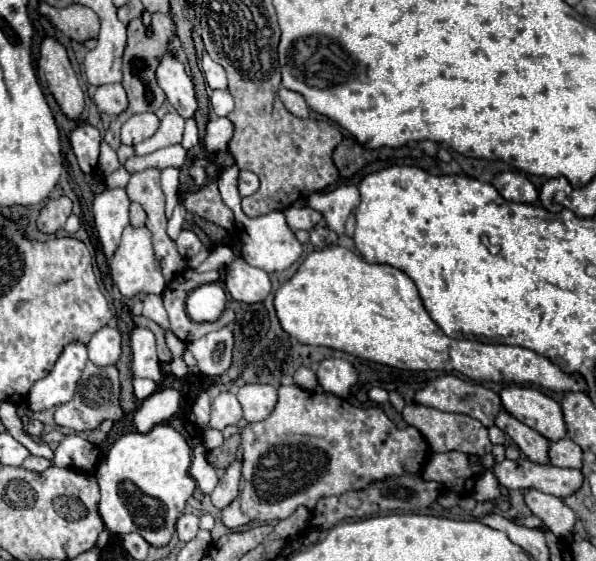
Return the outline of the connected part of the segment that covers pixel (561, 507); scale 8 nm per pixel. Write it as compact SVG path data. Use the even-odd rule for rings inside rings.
M530 489L526 491L526 505L530 511L542 519L542 523L558 537L558 539L572 539L576 515L570 507L566 507L558 497L546 495L542 491Z

